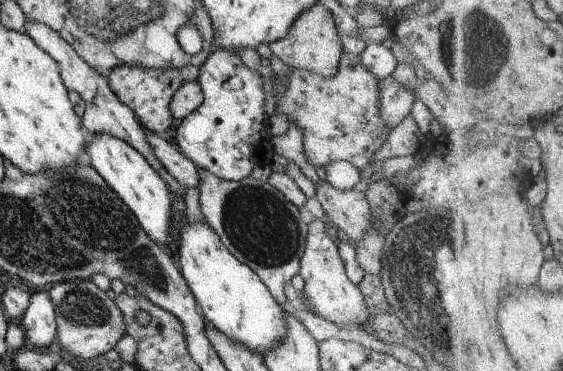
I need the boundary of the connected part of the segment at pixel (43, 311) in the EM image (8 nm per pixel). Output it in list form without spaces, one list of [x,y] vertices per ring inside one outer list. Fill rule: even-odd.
[[[44,291],[32,293],[28,307],[20,319],[26,329],[24,339],[36,350],[55,350],[55,321],[54,307],[50,297]]]

